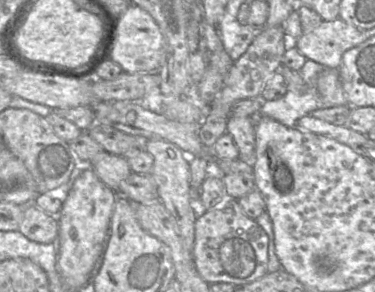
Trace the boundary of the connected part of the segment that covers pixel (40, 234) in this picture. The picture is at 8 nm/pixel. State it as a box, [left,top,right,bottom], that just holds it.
[18,204,58,244]

